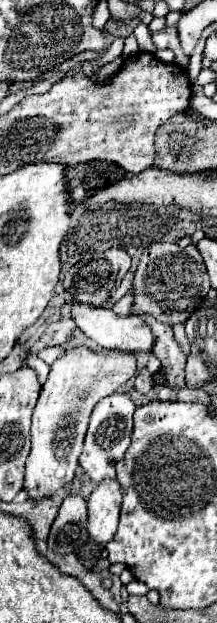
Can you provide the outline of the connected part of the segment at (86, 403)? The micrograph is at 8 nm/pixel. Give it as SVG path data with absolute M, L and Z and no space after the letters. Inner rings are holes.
M69 346L63 356L51 364L47 382L41 388L33 412L31 454L25 470L25 490L29 498L41 500L53 496L75 476L77 458L83 450L83 436L95 404L127 384L137 370L137 356L127 350L93 350L91 346Z

